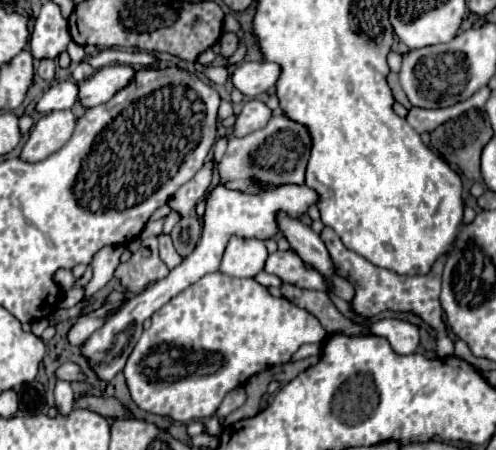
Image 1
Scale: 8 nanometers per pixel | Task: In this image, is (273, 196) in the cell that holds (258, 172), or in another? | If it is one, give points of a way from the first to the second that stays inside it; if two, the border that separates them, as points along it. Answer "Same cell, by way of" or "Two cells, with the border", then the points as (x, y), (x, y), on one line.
Two cells, with the border (219, 182), (233, 190), (249, 194), (257, 193), (262, 189), (262, 185), (284, 186), (290, 183), (295, 183), (296, 185), (305, 184)

